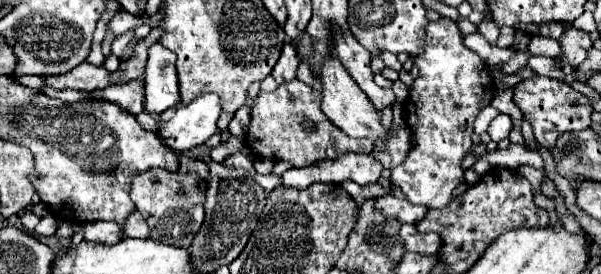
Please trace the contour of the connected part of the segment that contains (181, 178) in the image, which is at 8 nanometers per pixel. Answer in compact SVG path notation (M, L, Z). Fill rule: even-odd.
M152 168L132 180L130 198L148 222L152 240L188 248L204 222L204 192L206 182L198 174L170 174L162 168Z

